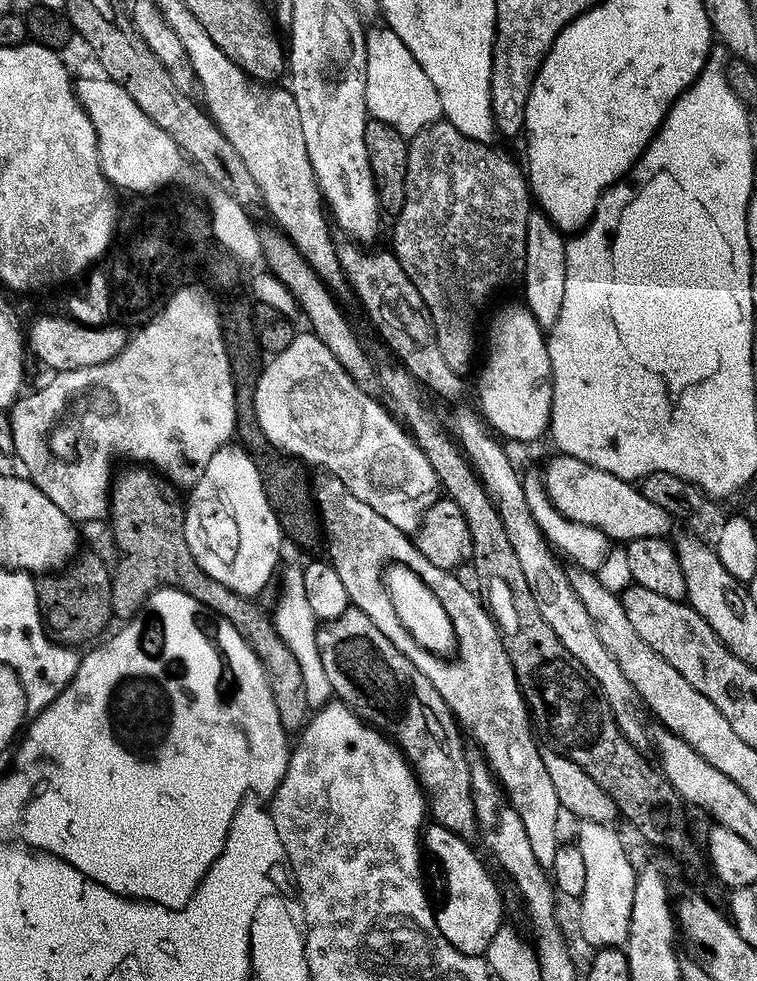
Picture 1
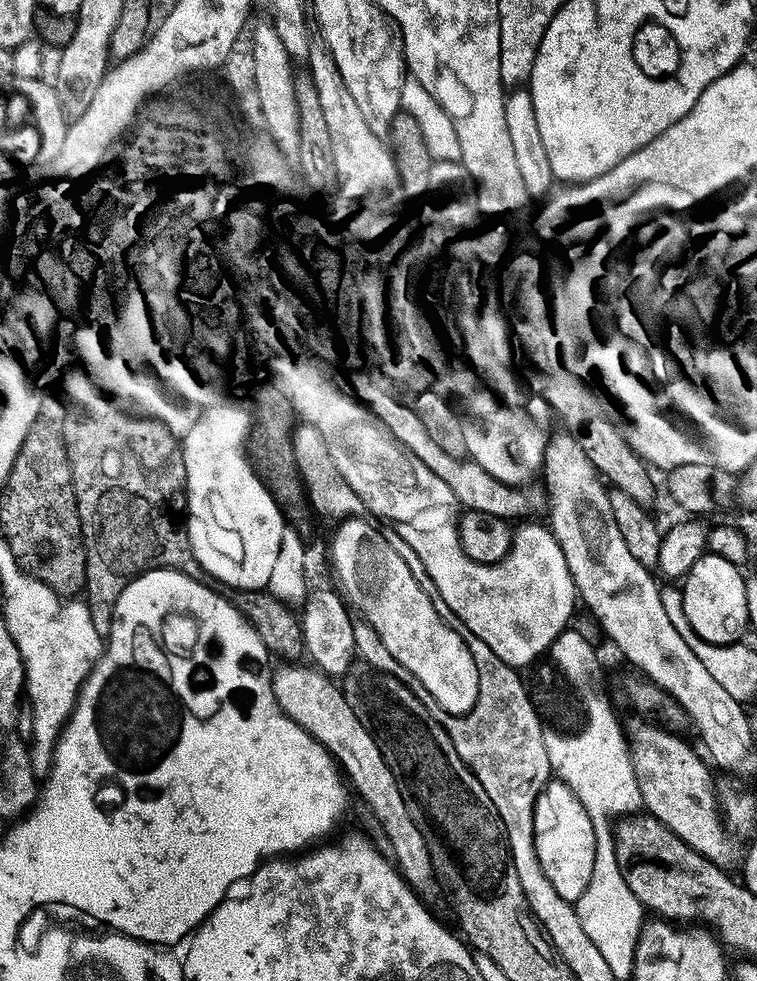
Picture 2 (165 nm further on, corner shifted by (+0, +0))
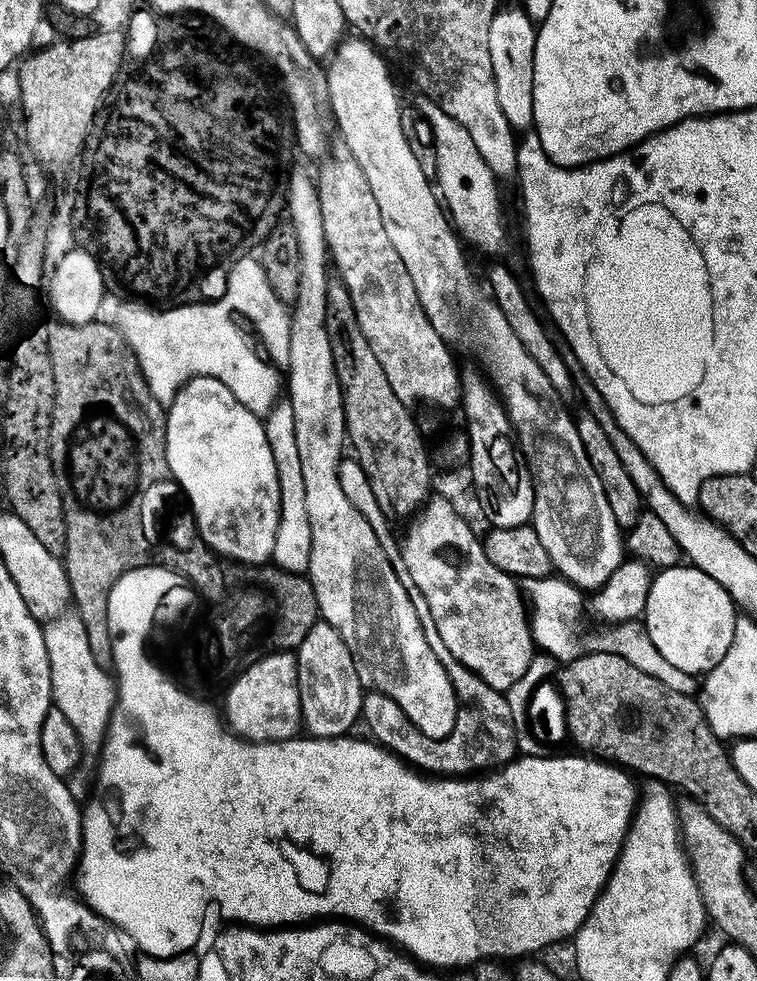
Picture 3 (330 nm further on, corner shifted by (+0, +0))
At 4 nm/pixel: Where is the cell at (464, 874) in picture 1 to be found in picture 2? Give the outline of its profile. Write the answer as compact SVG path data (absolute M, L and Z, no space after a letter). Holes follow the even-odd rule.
M288 662L283 666L285 668L272 672L272 690L278 706L332 755L355 795L357 792L368 803L373 818L384 827L388 844L392 847L391 855L398 861L399 871L406 874L407 883L413 889L420 890L424 880L431 881L434 876L431 867L424 865L423 868L416 861L428 860L428 847L424 845L422 834L406 810L400 784L396 775L388 769L382 750L378 750L378 742L374 742L370 730L358 722L354 710L350 710L350 702L346 702L343 687L333 677L325 676L319 668L304 662Z

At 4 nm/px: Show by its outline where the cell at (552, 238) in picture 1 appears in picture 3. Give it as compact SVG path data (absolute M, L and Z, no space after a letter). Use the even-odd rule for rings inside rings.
M519 6L501 7L490 22L490 66L498 90L498 104L513 130L528 130L534 118L534 50L537 25Z

